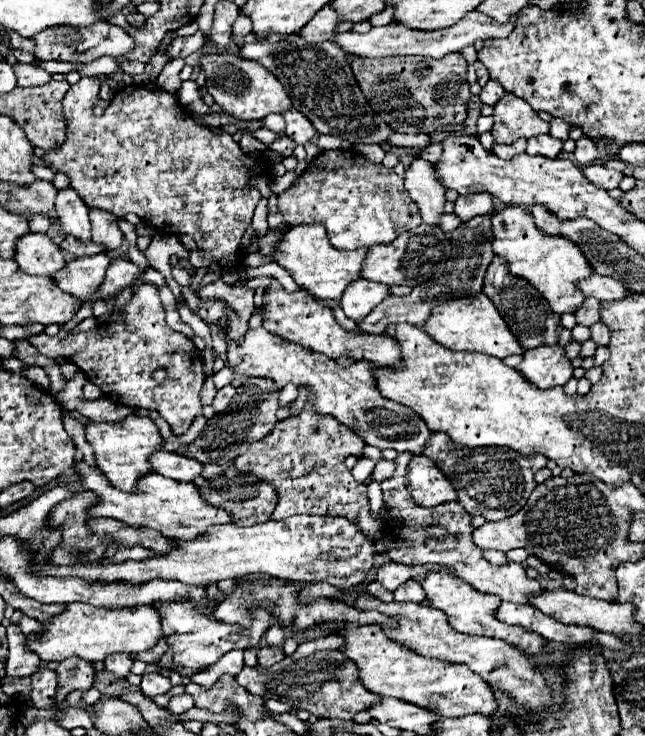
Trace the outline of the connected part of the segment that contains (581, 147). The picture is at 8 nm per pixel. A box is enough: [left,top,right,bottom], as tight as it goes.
[574,138,598,166]

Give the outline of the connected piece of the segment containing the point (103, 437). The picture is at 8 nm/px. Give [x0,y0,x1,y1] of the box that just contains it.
[86,416,164,492]

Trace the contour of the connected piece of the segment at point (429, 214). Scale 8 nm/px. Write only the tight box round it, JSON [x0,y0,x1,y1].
[404,158,446,224]

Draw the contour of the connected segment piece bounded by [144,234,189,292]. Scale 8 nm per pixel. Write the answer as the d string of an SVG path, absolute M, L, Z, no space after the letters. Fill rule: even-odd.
M156 234L156 240L152 240L150 246L144 250L144 256L146 256L148 264L164 274L172 292L180 290L178 282L174 282L172 274L170 274L170 256L174 255L181 259L187 259L189 251L178 242L176 236L166 236L166 234Z

